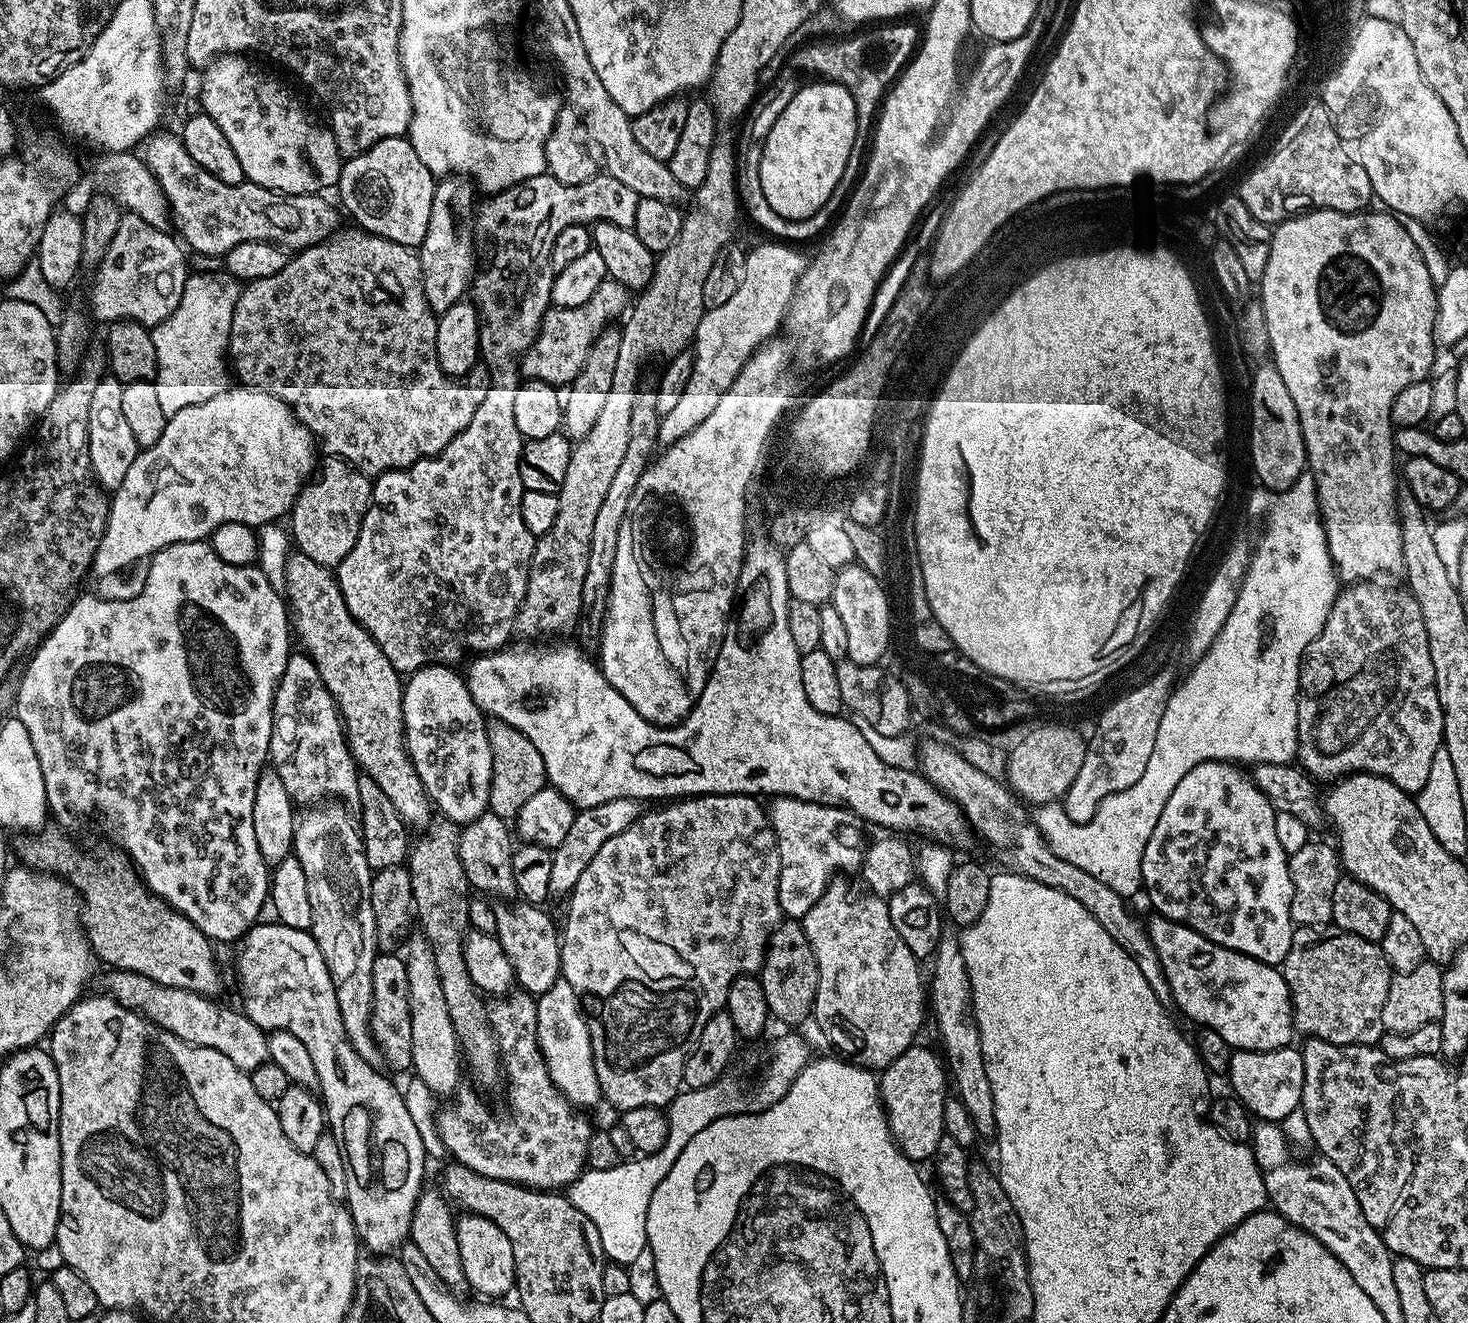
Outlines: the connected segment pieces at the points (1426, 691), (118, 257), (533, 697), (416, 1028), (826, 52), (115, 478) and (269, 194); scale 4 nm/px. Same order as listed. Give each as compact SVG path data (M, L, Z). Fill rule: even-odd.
M1357 582L1347 585L1337 595L1334 606L1326 618L1326 626L1322 626L1322 634L1318 634L1314 642L1310 642L1300 665L1298 748L1296 750L1299 767L1317 781L1328 780L1327 782L1335 782L1342 776L1350 776L1357 772L1369 772L1394 782L1394 786L1398 786L1403 792L1418 794L1422 786L1426 784L1426 778L1429 777L1430 766L1434 764L1434 754L1442 750L1443 742L1442 702L1438 702L1438 690L1434 682L1434 662L1430 662L1430 642L1426 638L1426 626L1422 622L1422 610L1418 602L1411 592L1407 590L1399 592L1396 588L1383 588L1380 582Z
M124 215L118 234L114 234L114 242L110 242L110 248L94 269L96 277L92 280L92 293L88 300L92 303L91 315L97 321L159 322L170 318L182 298L190 269L184 265L185 249L175 235L168 234L165 229L150 226L150 222L142 218Z
M768 534L756 536L747 541L744 549L744 565L740 571L740 582L738 585L738 603L734 608L734 619L730 627L724 634L724 641L720 647L716 661L712 664L712 674L709 676L702 694L696 699L696 705L692 711L684 717L678 724L662 725L651 724L610 682L606 682L604 672L600 669L599 663L592 660L580 648L575 648L568 642L560 642L557 648L536 648L540 646L524 646L528 648L512 648L505 646L495 652L485 652L472 658L468 664L468 674L466 672L466 683L474 702L485 717L493 721L508 724L514 730L526 734L530 742L534 742L538 754L542 754L542 762L546 766L548 775L547 783L562 793L576 810L589 808L590 806L602 806L602 802L610 802L614 798L630 798L647 802L672 802L677 798L691 798L693 796L755 796L757 798L775 798L777 796L792 796L795 800L809 800L815 804L825 804L835 808L850 808L855 816L867 822L869 825L877 824L880 830L891 830L896 834L908 834L904 832L925 832L929 841L945 846L951 846L959 850L967 846L974 840L974 833L965 818L962 809L957 806L956 801L951 796L945 796L939 792L924 775L912 768L899 768L890 766L874 754L874 746L862 738L862 730L858 730L851 719L844 720L843 715L827 716L814 706L810 706L806 699L806 690L802 690L802 674L800 673L800 652L794 646L794 638L790 635L790 621L786 618L788 609L789 593L786 580L785 553L781 547L775 544Z
M422 934L409 935L402 945L402 959L406 966L406 982L410 1000L410 1039L414 1054L411 1071L432 1092L451 1097L457 1091L456 1083L462 1076L460 1043L454 1034L454 1022L450 1022L450 1010L446 1010L446 998L442 994L442 982L438 978L438 966L434 966L434 950Z
M908 22L876 26L873 32L848 36L845 40L816 40L793 54L796 72L816 80L829 80L846 86L854 98L857 129L871 129L889 88L896 83L918 47L918 28Z
M105 376L94 388L88 417L89 456L92 473L103 489L115 490L122 484L126 472L133 465L140 449L137 439L127 425L122 409L123 383L113 376Z
M163 130L157 131L143 141L143 148L144 165L156 177L157 183L160 184L160 193L168 204L171 227L177 228L175 231L178 233L179 239L189 249L192 247L194 251L201 252L204 256L223 257L224 253L229 252L234 246L238 246L238 242L247 240L265 240L267 244L275 244L285 250L309 248L311 244L322 243L341 227L341 213L339 211L336 213L323 200L325 198L323 195L287 196L281 192L272 192L269 188L263 188L257 184L218 182L218 178L214 178L214 174L210 174L210 170L202 170L202 166L198 166L198 162L194 162L194 158L190 158L190 154L186 154L186 146L180 141L179 135L172 133L171 136L170 133L163 132Z

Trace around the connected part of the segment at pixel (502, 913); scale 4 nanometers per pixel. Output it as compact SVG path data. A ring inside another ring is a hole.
M500 902L496 910L496 941L506 950L510 966L516 975L515 983L533 998L546 994L554 982L561 980L560 938L558 924L543 911L543 907L527 902Z

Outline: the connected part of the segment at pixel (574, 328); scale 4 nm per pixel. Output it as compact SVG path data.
M609 278L602 282L602 286L598 286L598 290L594 290L590 302L582 302L582 306L549 307L534 342L520 357L521 377L525 381L537 380L553 386L571 384L574 378L578 378L586 362L586 354L590 354L594 342L603 334L605 328L609 327L610 322L616 322L616 319L619 321L625 315L629 304L629 289Z

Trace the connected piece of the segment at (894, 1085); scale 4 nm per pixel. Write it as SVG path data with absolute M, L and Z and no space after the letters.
M913 1046L907 1048L889 1067L879 1073L880 1101L884 1104L884 1113L888 1116L888 1125L892 1138L913 1162L931 1161L944 1137L944 1102L950 1096L950 1076L946 1064L939 1055L928 1048Z

